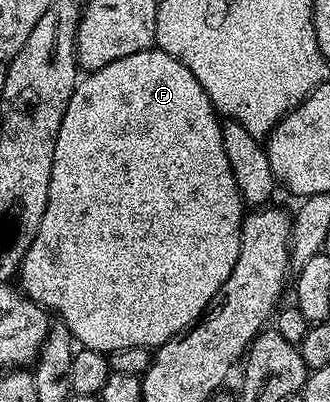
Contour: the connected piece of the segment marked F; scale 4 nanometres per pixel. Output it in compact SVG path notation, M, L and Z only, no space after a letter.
M158 49L130 53L103 68L84 74L76 82L75 92L73 97L69 97L69 105L57 133L53 149L53 173L49 177L47 188L49 197L45 213L33 237L33 245L29 245L23 262L19 265L18 286L22 294L40 307L51 313L56 311L59 314L58 322L68 327L72 340L80 348L88 347L104 353L130 347L159 348L177 333L187 330L202 316L209 301L213 301L217 289L225 285L225 277L233 273L233 265L237 265L245 204L239 196L231 162L225 153L221 119L205 89L201 89L201 81L197 81L197 77L193 77L193 73L189 73L189 69L185 69L185 65L181 65L181 61L177 61L169 53Z

